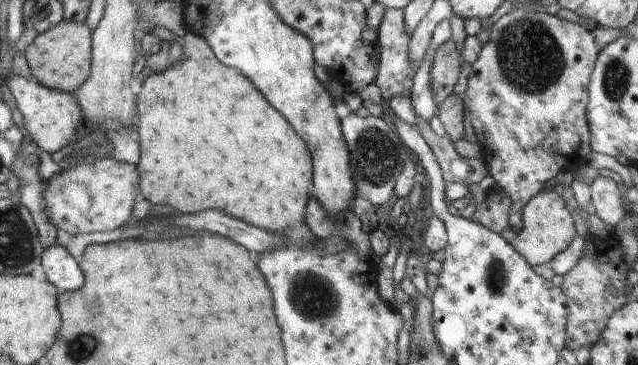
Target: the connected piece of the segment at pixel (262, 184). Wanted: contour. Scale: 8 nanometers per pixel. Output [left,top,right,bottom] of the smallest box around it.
[136,30,314,234]

